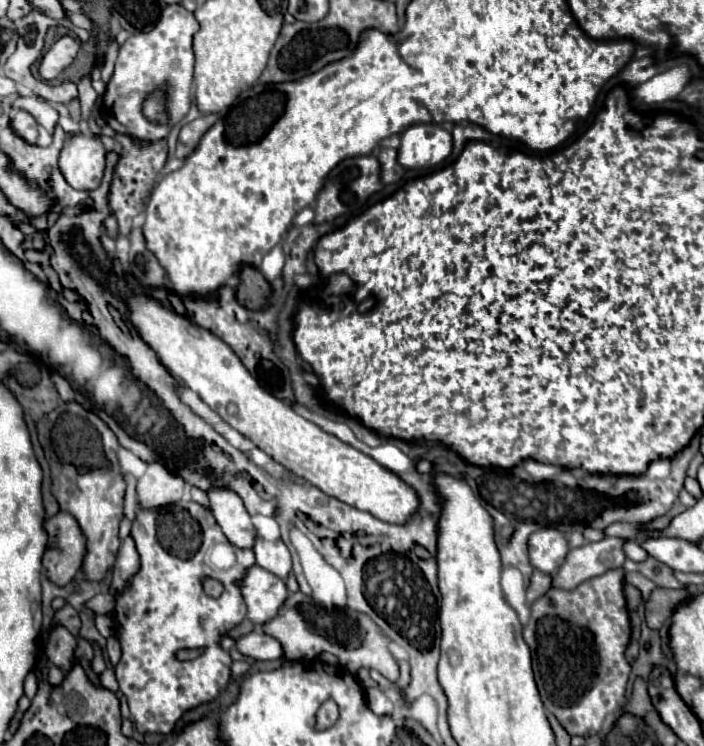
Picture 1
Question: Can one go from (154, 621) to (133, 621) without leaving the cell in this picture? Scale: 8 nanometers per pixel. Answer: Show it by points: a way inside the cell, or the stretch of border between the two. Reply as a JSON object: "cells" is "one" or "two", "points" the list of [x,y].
{"cells":"one","points":[[143,620]]}

